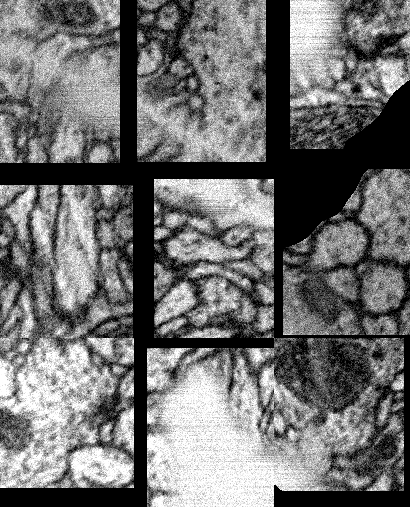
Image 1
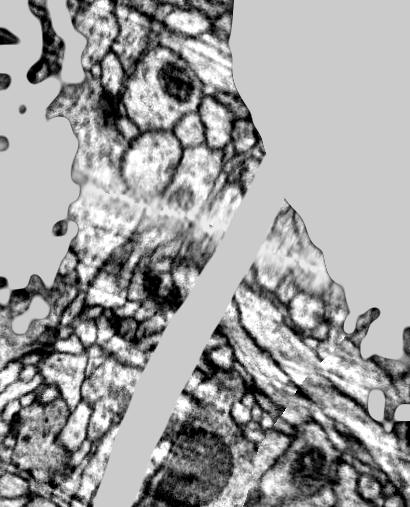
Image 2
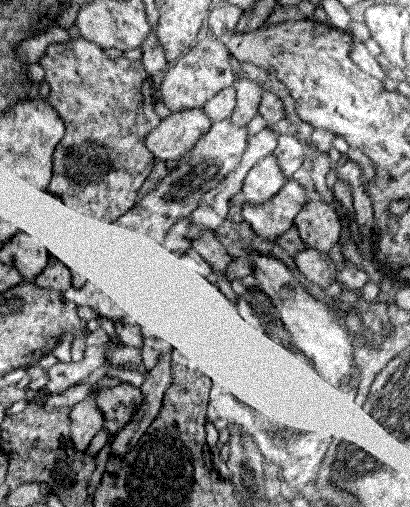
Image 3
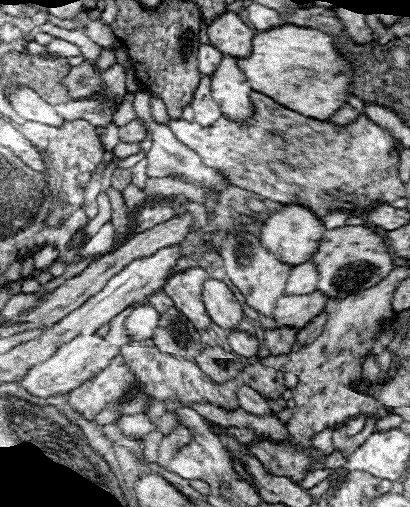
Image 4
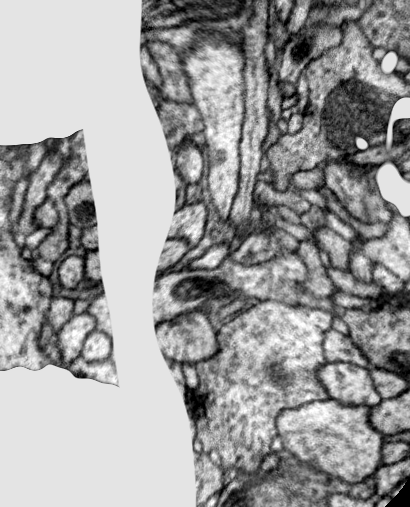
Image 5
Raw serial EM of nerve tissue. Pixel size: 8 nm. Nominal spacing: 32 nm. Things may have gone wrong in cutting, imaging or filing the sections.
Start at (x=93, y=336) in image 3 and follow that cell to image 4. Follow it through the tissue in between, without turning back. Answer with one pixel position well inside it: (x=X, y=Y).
(x=123, y=151)

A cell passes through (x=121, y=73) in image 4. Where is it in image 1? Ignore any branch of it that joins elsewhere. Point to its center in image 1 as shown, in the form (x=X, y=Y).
(x=186, y=247)

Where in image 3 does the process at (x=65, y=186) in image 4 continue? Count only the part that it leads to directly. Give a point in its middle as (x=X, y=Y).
(x=118, y=404)

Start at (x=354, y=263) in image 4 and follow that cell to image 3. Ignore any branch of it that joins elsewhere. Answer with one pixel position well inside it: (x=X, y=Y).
(x=198, y=76)

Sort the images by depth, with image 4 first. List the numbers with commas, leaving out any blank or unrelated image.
4, 2, 5, 1, 3

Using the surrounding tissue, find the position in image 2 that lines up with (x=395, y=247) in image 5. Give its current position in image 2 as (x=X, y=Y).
(x=69, y=371)

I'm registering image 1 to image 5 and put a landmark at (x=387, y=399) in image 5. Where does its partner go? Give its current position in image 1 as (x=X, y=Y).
(x=349, y=266)

